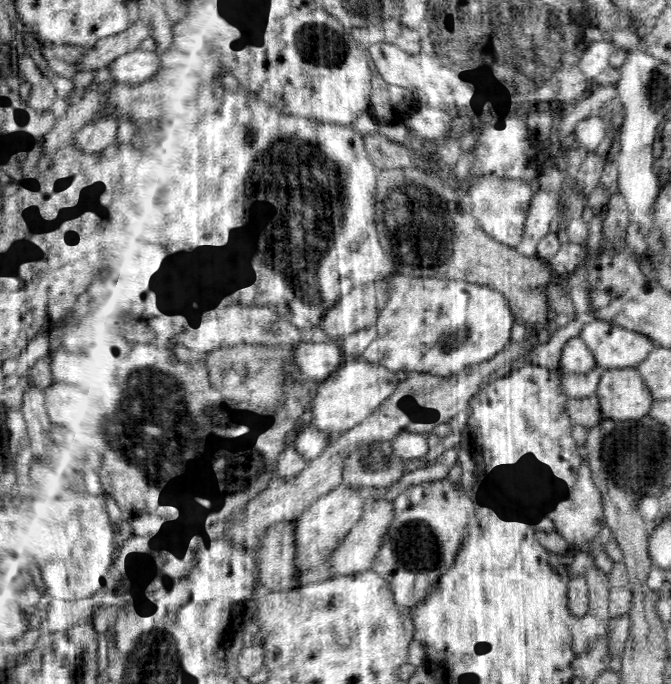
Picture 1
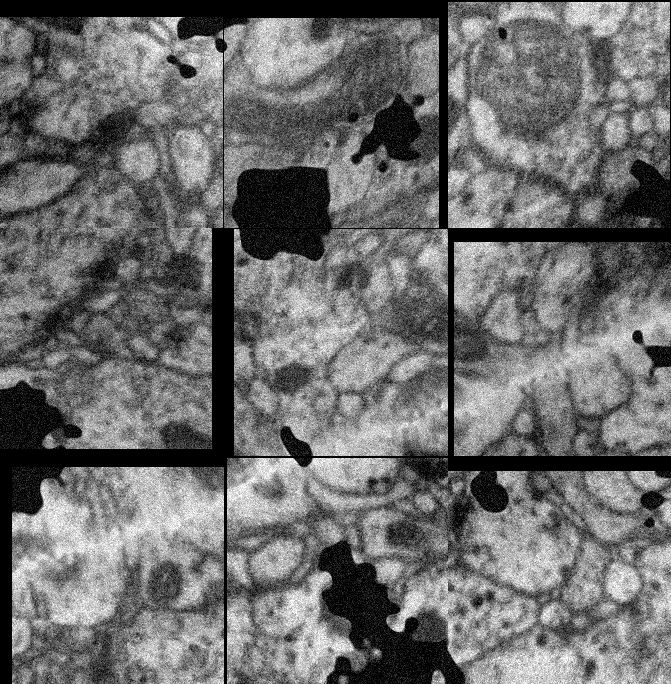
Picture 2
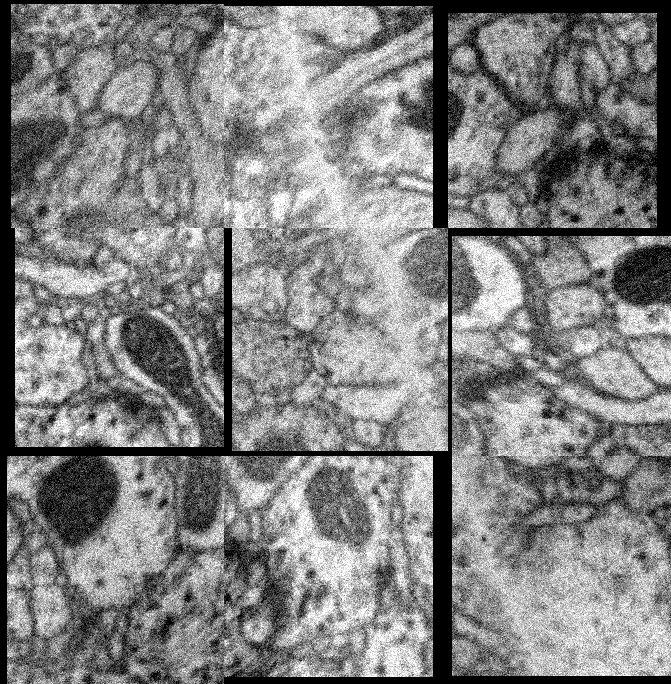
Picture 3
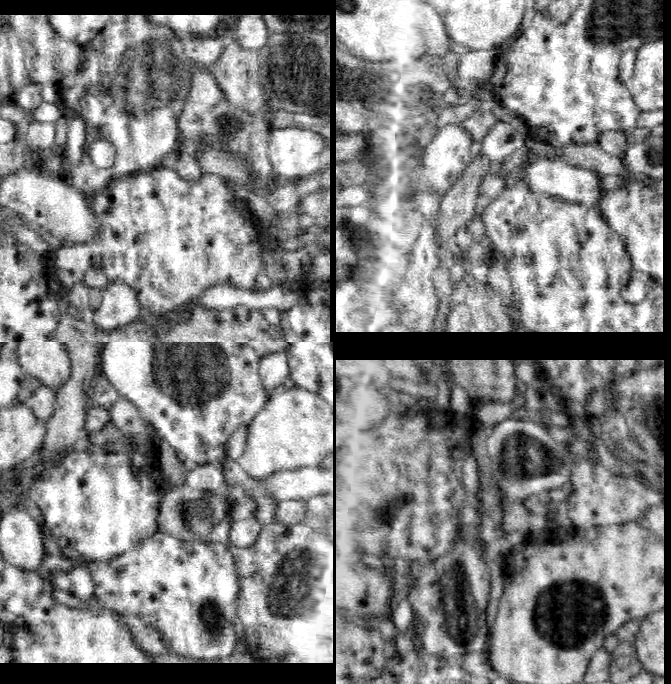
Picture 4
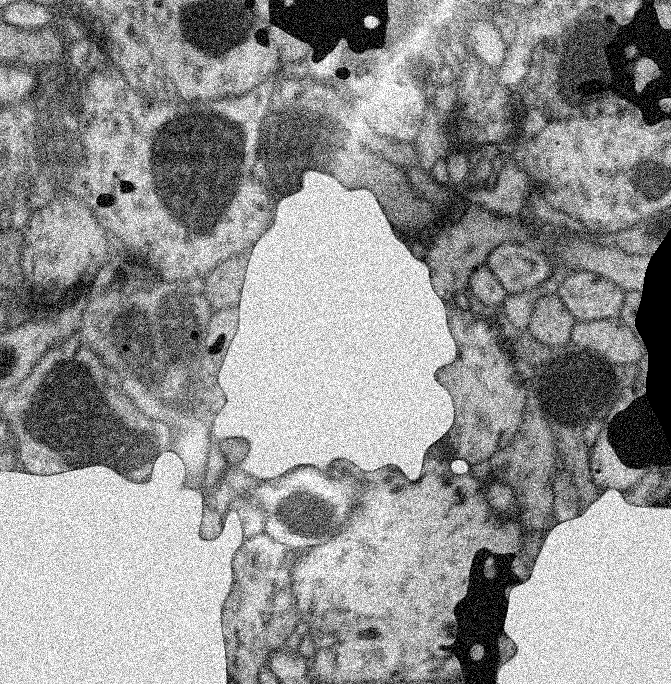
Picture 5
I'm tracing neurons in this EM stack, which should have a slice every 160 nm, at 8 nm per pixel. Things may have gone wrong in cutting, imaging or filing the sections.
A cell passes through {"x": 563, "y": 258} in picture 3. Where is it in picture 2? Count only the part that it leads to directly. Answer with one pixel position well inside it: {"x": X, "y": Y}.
{"x": 442, "y": 327}

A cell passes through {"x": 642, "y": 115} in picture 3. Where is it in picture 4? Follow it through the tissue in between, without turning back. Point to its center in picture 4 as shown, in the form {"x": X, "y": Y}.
{"x": 57, "y": 209}

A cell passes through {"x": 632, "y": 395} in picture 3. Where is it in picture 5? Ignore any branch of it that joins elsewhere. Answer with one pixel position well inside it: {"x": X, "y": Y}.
{"x": 552, "y": 323}

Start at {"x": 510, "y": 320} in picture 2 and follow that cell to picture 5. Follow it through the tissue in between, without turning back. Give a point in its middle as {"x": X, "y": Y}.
{"x": 394, "y": 99}

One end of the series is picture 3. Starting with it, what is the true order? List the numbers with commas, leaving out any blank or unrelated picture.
3, 4, 2, 1, 5

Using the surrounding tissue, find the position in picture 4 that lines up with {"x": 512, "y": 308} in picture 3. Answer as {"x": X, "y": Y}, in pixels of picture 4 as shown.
{"x": 109, "y": 383}

